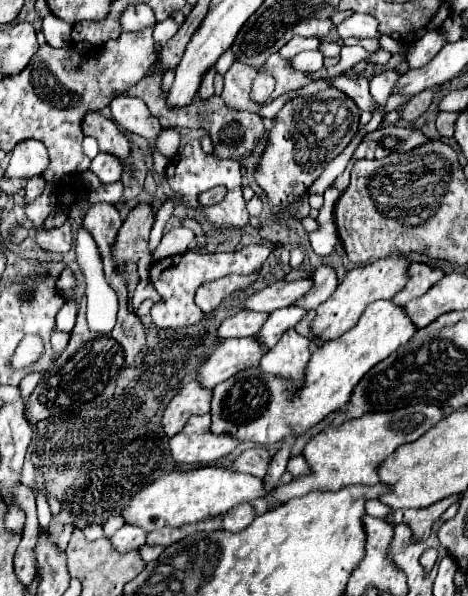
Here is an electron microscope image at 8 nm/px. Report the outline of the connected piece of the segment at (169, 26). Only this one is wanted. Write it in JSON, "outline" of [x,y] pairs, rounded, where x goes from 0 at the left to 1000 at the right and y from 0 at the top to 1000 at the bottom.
{"outline":[[[368,29],[355,32],[355,35],[342,35],[342,39],[333,39],[333,45],[329,45],[329,69],[355,72],[376,52],[380,52],[380,42],[372,39]]]}

